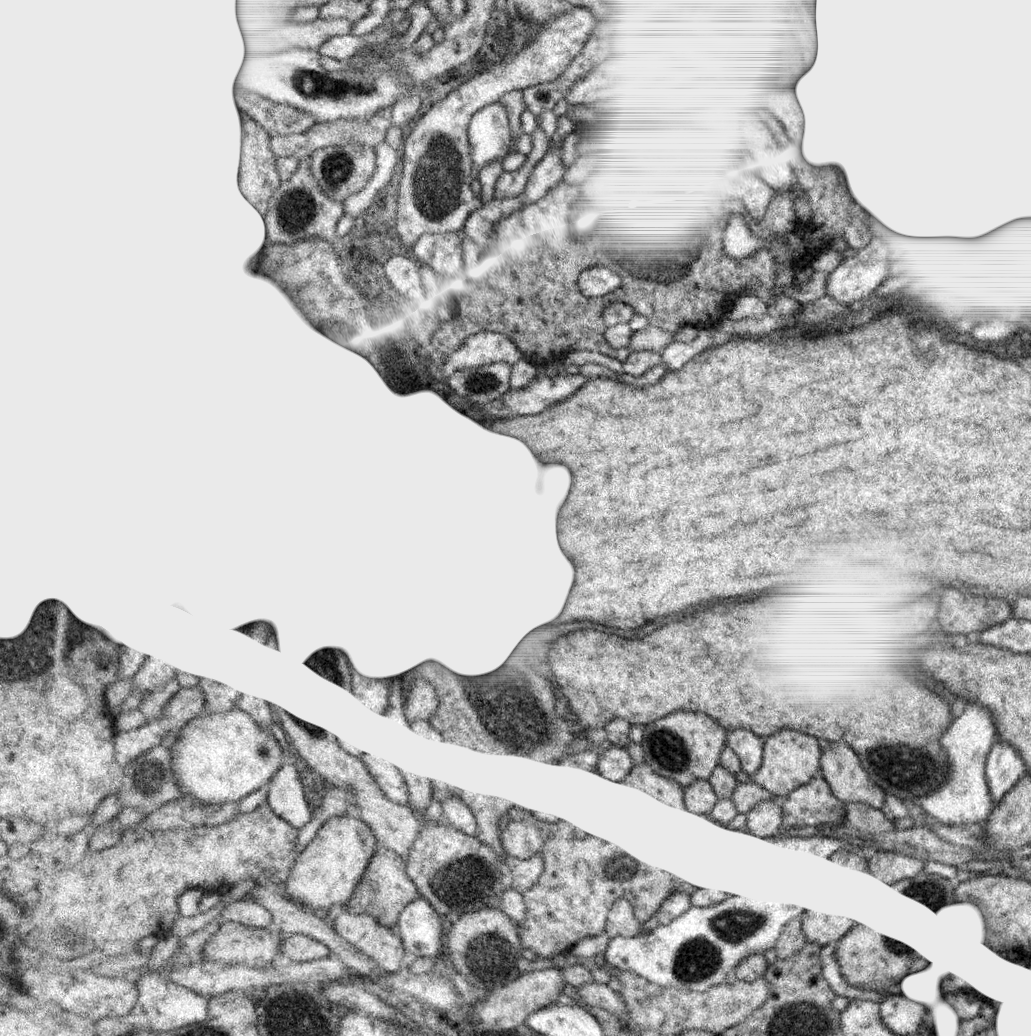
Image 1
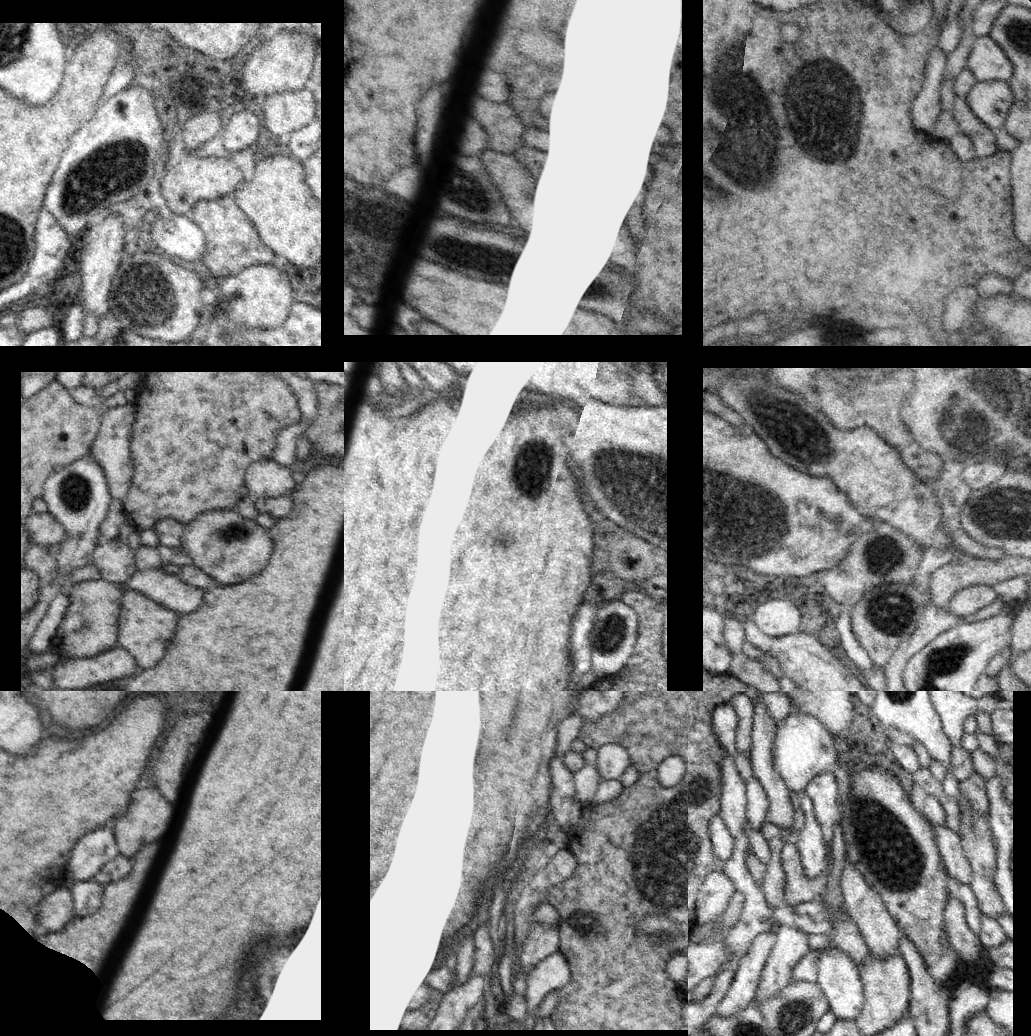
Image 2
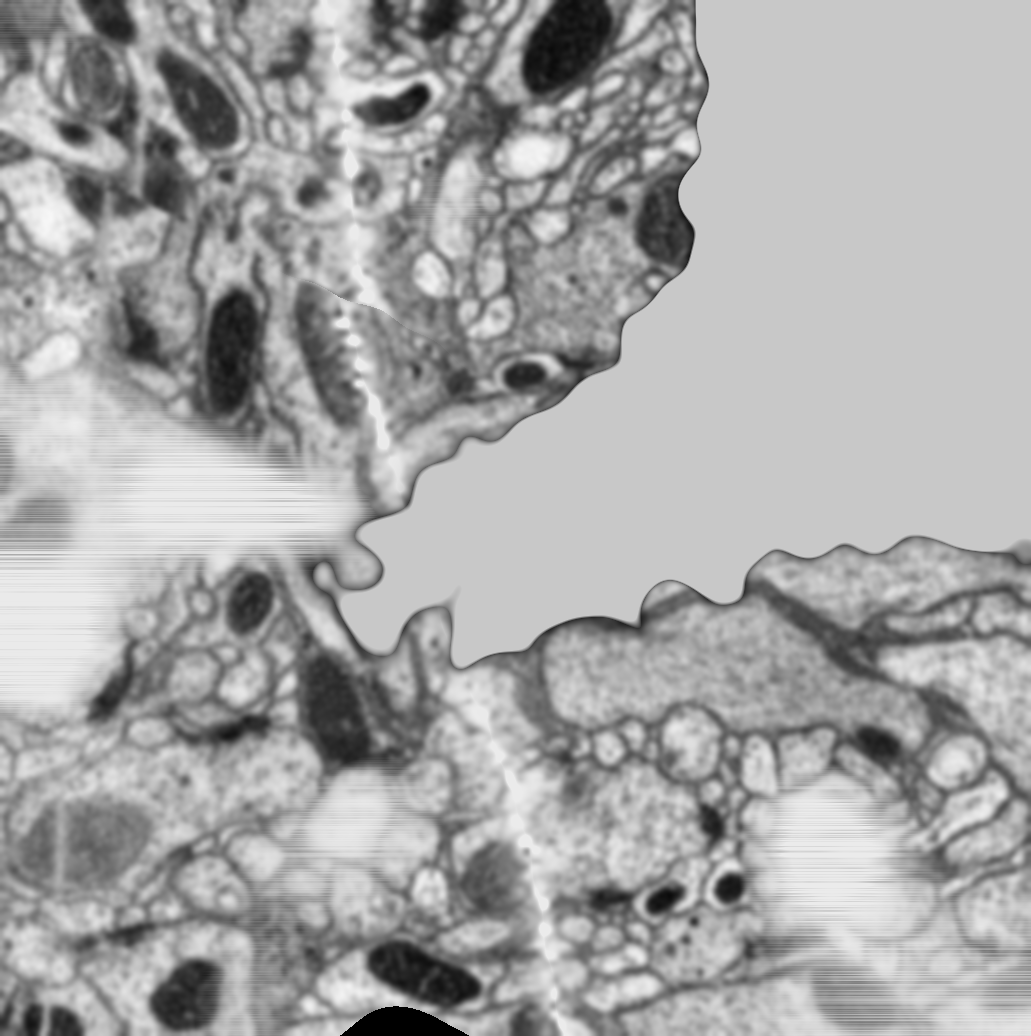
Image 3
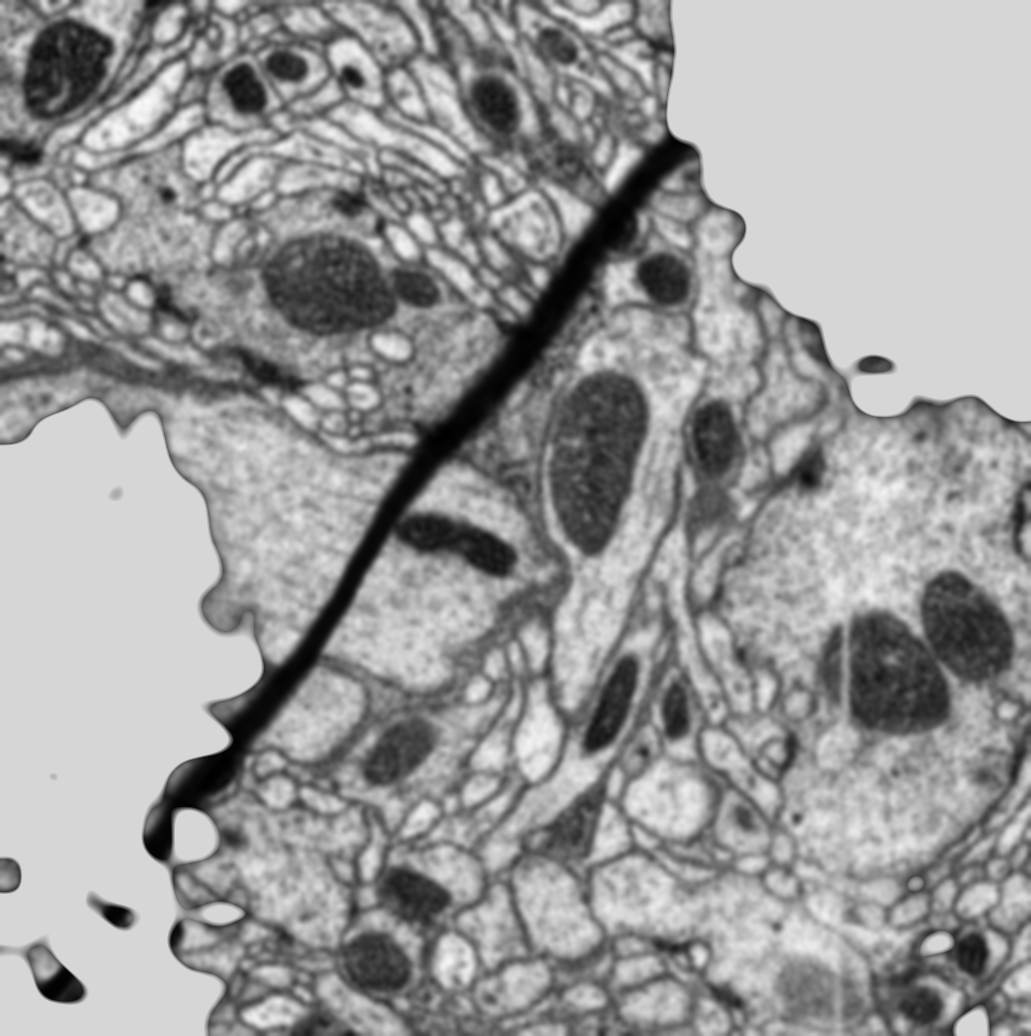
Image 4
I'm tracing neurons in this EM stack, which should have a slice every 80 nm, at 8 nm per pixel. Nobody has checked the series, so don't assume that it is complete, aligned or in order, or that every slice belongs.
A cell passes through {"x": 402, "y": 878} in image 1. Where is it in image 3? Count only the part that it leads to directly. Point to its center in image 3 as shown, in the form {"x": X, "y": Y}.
{"x": 412, "y": 840}

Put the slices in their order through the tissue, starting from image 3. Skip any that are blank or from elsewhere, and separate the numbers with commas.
3, 2, 4, 1

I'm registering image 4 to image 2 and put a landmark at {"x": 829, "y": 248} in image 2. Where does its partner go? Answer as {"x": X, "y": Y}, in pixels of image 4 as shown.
{"x": 862, "y": 536}

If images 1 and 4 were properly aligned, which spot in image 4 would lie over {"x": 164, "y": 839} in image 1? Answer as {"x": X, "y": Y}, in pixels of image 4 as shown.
{"x": 730, "y": 890}

